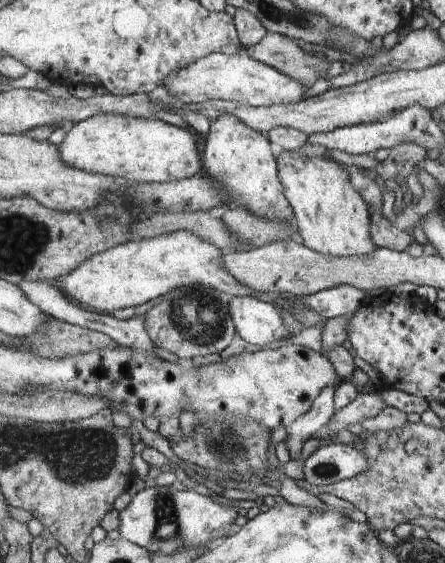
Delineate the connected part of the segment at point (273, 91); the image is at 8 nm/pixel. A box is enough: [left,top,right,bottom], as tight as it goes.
[166,53,308,106]

